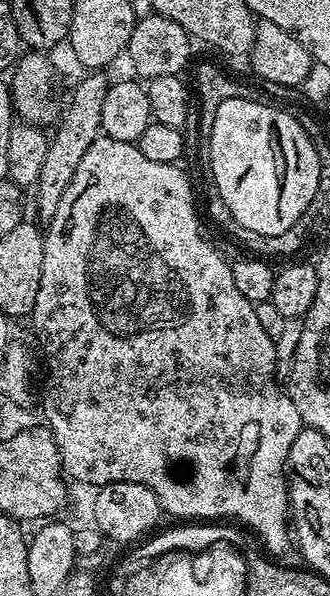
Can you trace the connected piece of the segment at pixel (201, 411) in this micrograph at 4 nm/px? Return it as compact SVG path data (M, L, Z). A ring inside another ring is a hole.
M100 137L88 145L88 153L84 153L76 173L72 173L72 181L68 181L68 189L64 189L60 205L56 205L56 217L49 220L44 231L44 265L40 268L40 289L32 316L34 335L46 354L46 388L42 391L44 423L58 446L62 470L71 480L91 483L94 489L120 481L139 483L156 493L167 516L175 515L178 521L237 521L262 538L271 556L282 557L278 555L292 547L286 458L304 424L300 413L296 413L296 405L292 405L280 386L275 340L264 333L254 304L236 289L228 259L202 236L198 211L194 208L194 191L189 177L180 168L178 163L164 165L144 157L137 143Z

